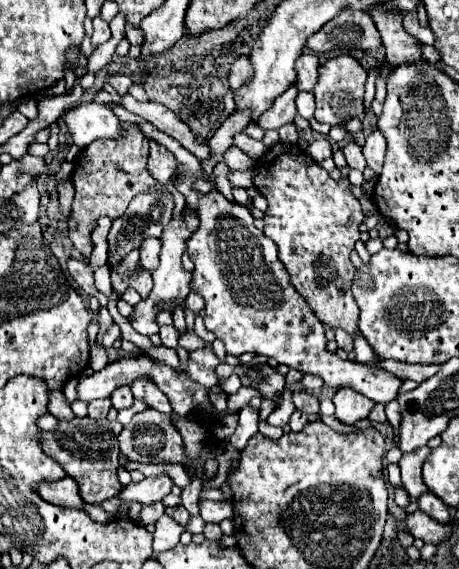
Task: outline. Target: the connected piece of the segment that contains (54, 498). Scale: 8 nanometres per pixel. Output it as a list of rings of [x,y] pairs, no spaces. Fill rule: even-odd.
[[[64,477],[60,481],[42,481],[38,485],[38,493],[44,501],[52,505],[62,505],[72,509],[80,509],[84,505],[78,493],[78,485],[76,481],[72,481],[72,477]]]

